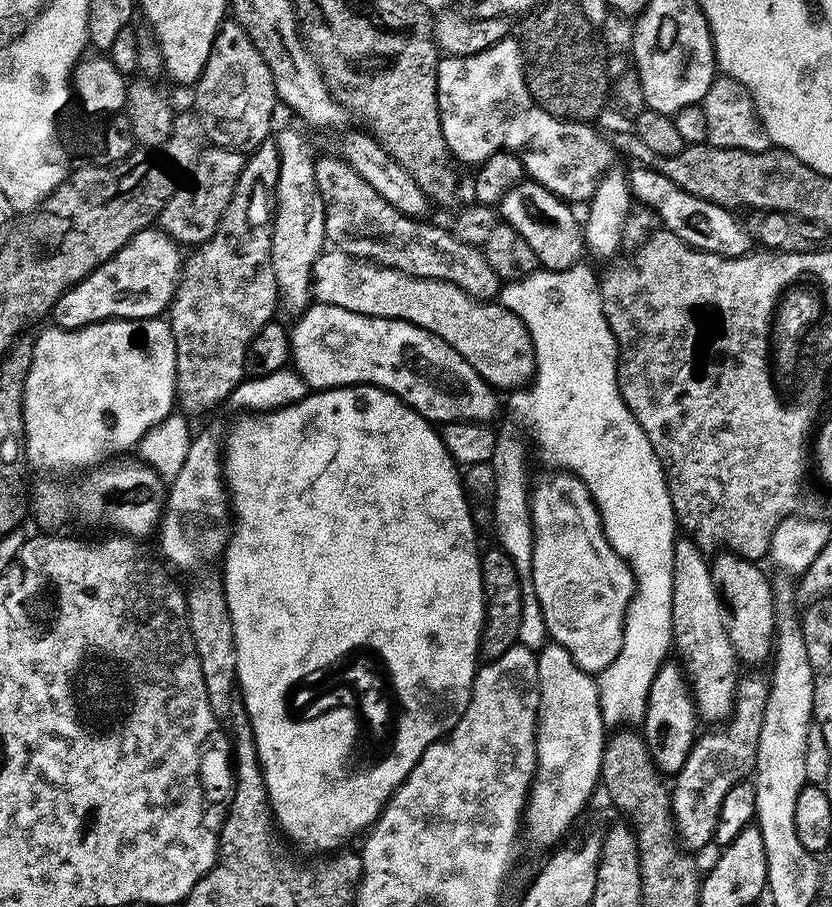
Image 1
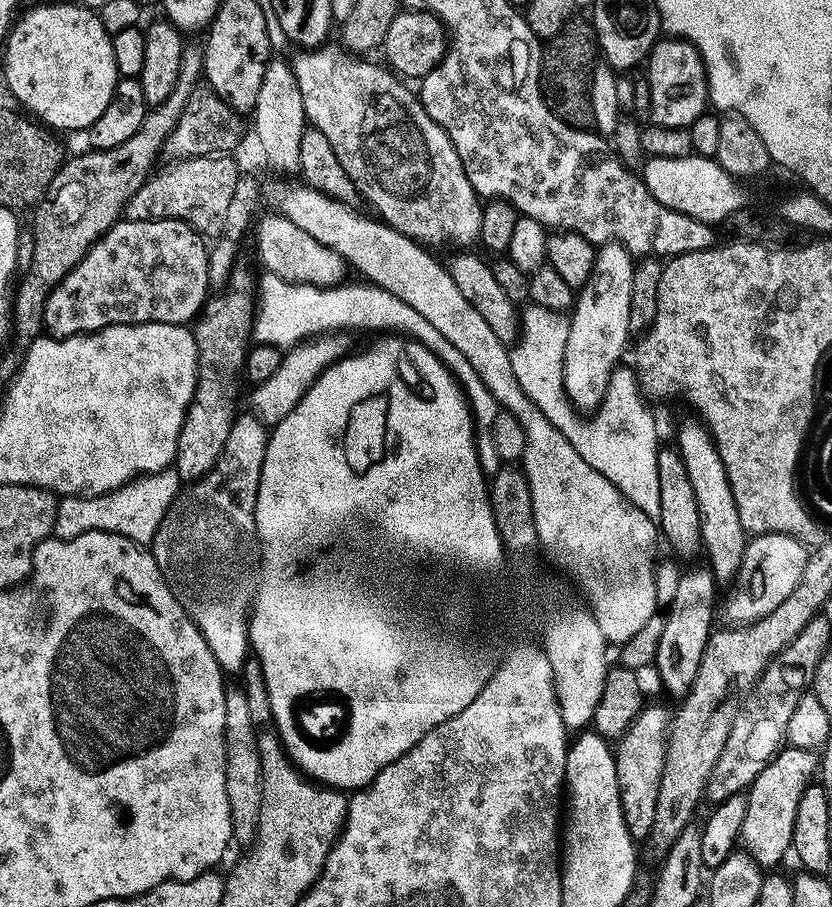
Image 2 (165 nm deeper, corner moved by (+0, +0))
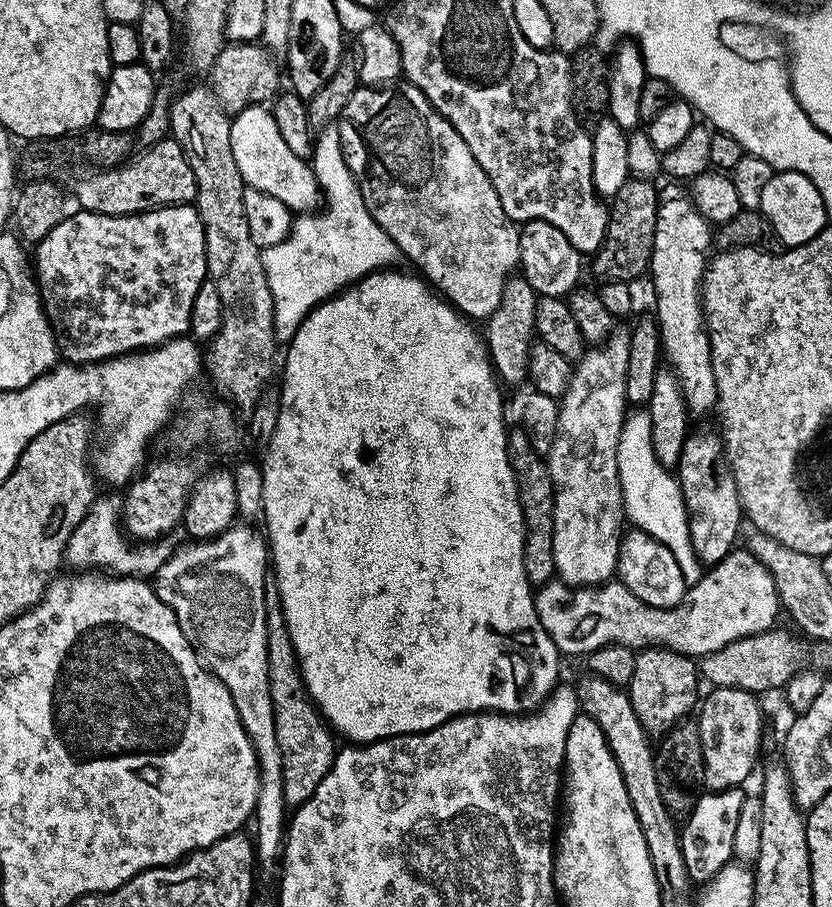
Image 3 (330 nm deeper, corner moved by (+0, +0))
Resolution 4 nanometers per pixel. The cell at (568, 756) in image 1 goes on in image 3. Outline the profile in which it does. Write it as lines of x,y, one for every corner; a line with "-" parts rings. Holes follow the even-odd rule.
620,330
613,331
603,343
597,343
595,346
589,347
584,355
575,361
568,388
559,401
560,432
556,435
552,451
547,453
546,459
552,485
554,486
554,514
552,515
554,528
554,566
556,567
556,576
569,586
599,586
609,583
616,576
616,563
618,562
620,541
622,539
620,520
623,521
625,519
624,495
622,494
620,474
618,472
618,450
620,449
620,435
624,429
626,405
628,404
628,399
626,398
626,362
630,362
630,338
623,331
621,333

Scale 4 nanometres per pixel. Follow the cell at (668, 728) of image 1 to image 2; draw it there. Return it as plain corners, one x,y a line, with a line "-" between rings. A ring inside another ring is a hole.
685,567
678,578
678,590
674,590
674,598
663,613
664,625
658,638
654,669
660,675
661,686
675,698
687,694
694,682
694,674
698,674
698,662
702,662
702,650
706,650
706,642
713,627
712,610
718,606
716,587
718,581
711,568

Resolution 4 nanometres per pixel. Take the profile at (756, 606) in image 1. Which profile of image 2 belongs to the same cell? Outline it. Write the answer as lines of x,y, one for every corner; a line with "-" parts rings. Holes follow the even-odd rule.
699,418
684,420
676,428
675,447
680,453
682,462
686,462
686,474
690,474
690,487
694,490
694,499
698,501
698,522
700,523
700,546
703,555
708,555
707,567
712,569
717,581
728,582
736,575
740,568
744,547
750,539
749,533
744,531
742,518
738,518
738,506
734,502
734,494
730,490
730,478
726,474
726,466
722,466
722,458
716,449
716,443
712,441
712,435
708,433
708,427

